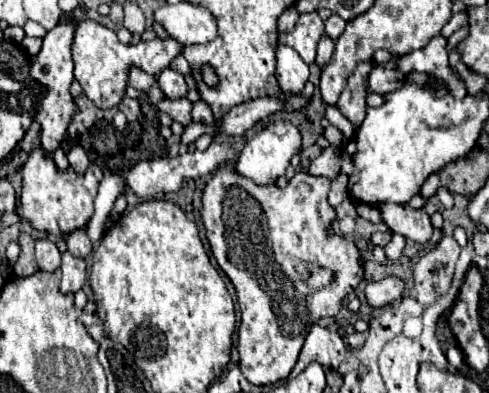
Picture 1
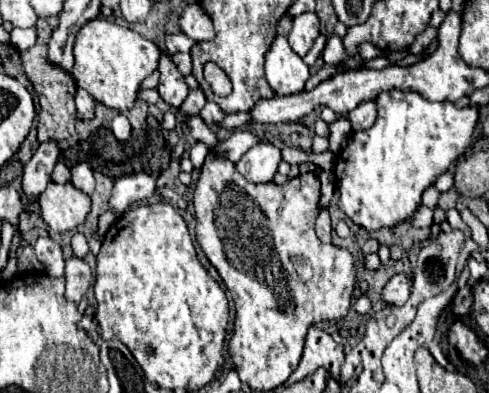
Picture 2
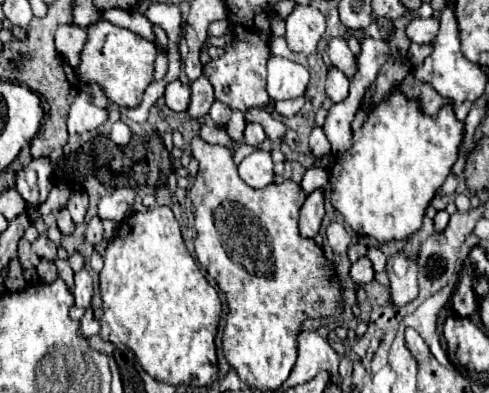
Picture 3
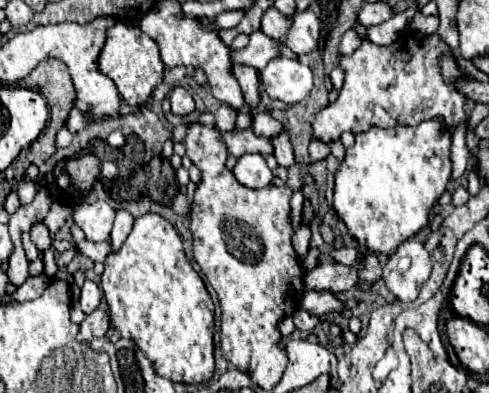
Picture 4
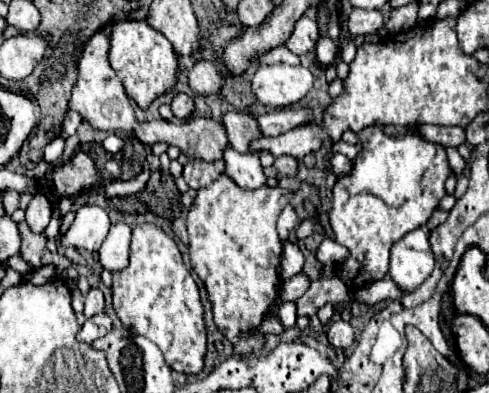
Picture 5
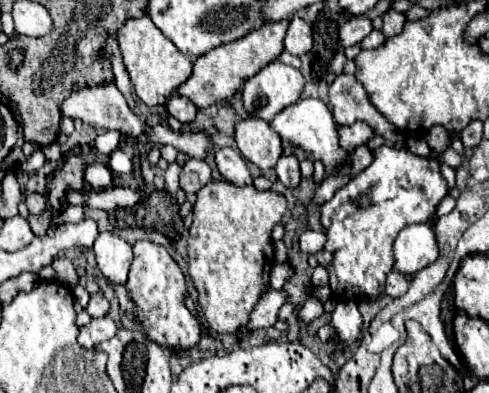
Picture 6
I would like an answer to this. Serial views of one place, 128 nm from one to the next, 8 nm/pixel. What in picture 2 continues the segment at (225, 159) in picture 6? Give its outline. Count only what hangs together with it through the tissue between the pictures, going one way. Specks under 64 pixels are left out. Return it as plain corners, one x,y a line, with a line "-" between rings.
258,142
236,162
236,168
248,182
272,182
280,160
282,154
276,146
270,142

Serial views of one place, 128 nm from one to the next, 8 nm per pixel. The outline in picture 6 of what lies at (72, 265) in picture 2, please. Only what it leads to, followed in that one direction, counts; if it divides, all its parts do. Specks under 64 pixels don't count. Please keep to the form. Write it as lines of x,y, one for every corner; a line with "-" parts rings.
96,292
90,296
90,304
88,304
88,314
92,318
102,318
102,316
108,316
108,310
110,310
110,302
104,298
102,292

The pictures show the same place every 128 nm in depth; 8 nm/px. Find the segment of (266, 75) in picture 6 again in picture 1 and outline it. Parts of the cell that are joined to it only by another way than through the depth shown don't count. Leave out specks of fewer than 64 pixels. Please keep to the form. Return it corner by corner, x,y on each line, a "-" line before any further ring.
278,44
276,48
276,80
282,92
300,94
308,82
308,64
292,46

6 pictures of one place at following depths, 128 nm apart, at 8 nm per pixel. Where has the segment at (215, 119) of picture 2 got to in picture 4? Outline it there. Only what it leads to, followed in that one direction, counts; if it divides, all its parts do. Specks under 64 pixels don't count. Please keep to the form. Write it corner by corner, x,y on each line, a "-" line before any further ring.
222,104
216,112
216,126
222,132
234,132
236,130
236,112
232,108
228,108
228,104

